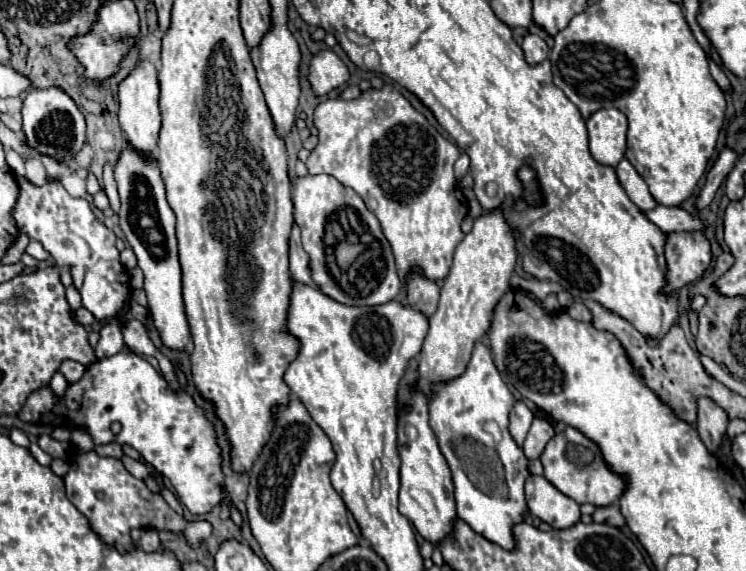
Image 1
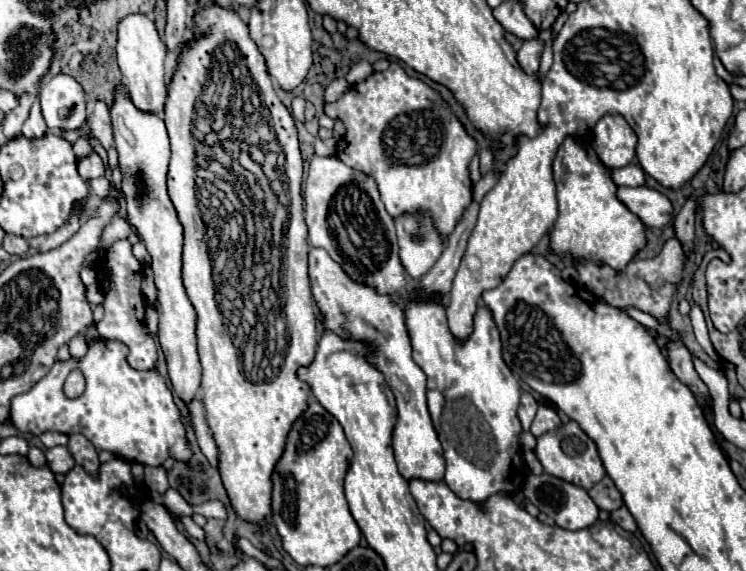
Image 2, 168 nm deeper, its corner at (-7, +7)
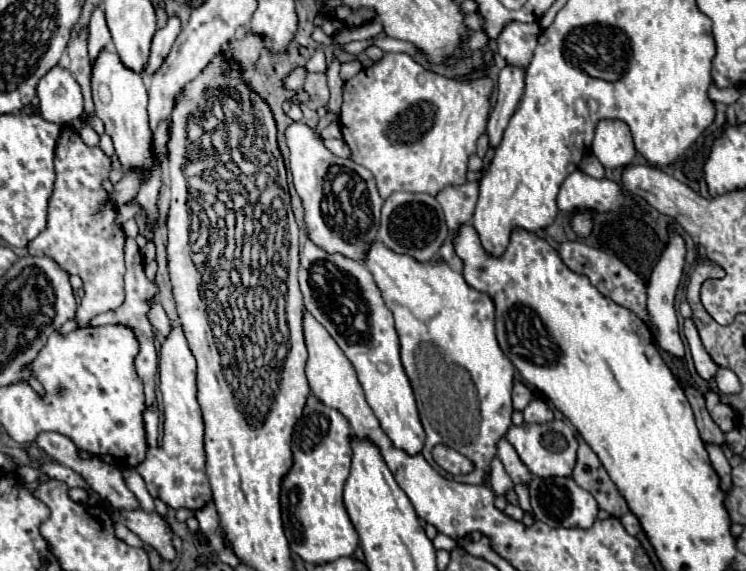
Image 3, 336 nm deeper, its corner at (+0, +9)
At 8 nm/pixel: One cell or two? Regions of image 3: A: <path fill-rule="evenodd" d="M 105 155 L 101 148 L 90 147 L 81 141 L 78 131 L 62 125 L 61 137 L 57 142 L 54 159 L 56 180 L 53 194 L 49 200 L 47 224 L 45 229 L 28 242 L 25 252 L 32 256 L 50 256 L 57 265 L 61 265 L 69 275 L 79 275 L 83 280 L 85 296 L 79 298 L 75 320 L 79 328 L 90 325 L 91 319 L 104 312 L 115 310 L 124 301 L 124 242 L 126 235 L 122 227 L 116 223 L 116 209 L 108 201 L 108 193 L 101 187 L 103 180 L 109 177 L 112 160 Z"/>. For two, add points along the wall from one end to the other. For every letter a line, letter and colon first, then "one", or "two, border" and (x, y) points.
A: one

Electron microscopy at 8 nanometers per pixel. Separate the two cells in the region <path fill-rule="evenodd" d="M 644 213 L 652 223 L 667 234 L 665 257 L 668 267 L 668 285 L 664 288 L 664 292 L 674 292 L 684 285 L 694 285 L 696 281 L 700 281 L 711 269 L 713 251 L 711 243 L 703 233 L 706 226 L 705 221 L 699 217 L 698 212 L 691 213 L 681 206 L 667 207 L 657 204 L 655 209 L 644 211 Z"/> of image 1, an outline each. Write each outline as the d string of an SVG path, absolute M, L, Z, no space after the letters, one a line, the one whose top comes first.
M659 205L652 211L644 211L647 218L666 234L673 232L703 232L705 221L697 213L686 211L681 206Z
M703 232L667 234L665 257L668 285L664 292L674 292L684 285L694 285L711 269L713 251Z

